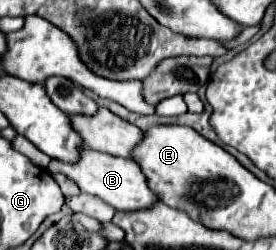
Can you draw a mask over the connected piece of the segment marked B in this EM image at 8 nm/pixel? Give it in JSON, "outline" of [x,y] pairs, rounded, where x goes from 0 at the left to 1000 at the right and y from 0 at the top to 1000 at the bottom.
{"outline":[[[297,584],[297,624],[290,624],[283,648],[239,656],[239,648],[217,648],[217,640],[188,632],[174,680],[239,696],[254,720],[268,720],[283,736],[283,752],[297,768],[355,784],[370,808],[413,824],[420,840],[449,840],[449,848],[514,840],[514,832],[536,832],[543,816],[572,808],[558,768],[536,752],[507,664],[493,648],[471,648],[464,632],[428,632],[428,624],[377,616],[377,608],[341,608],[312,584]]]}

